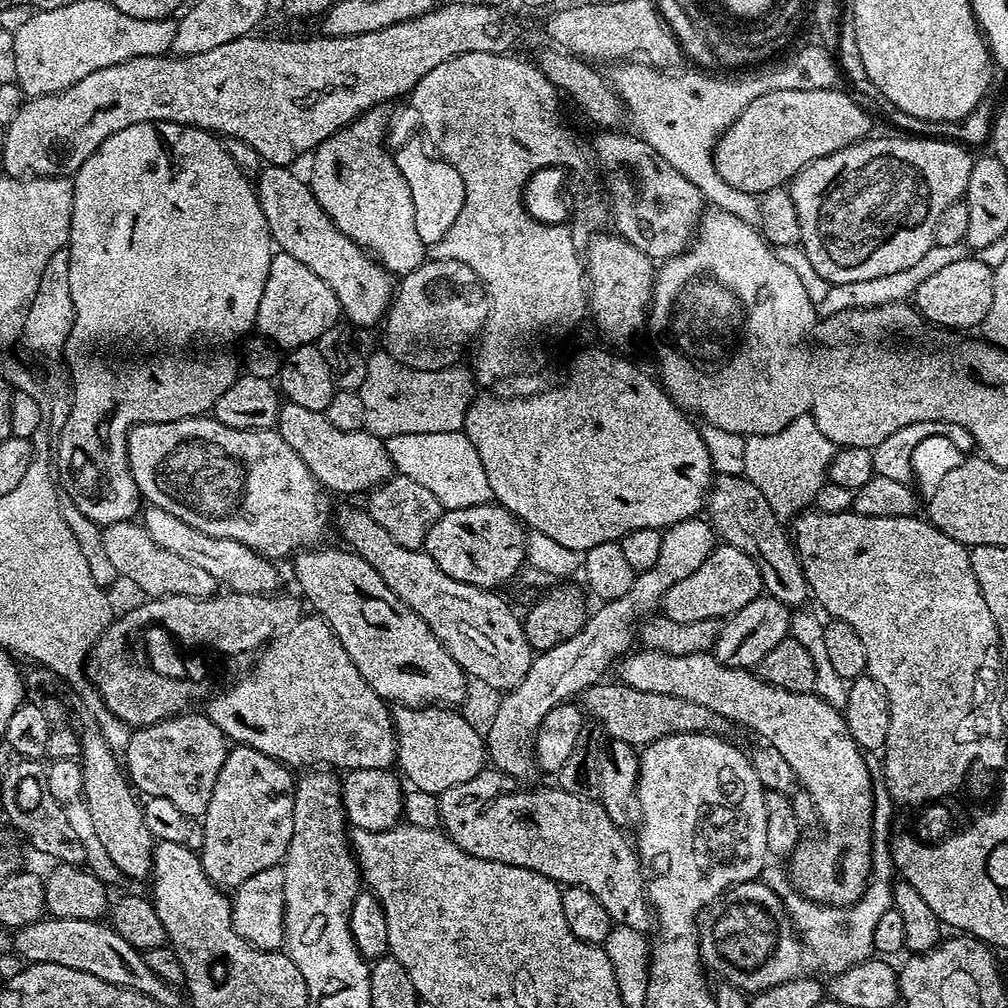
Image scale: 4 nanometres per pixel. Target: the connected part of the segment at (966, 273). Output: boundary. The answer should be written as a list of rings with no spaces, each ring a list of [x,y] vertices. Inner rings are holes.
[[[965,258],[936,271],[918,286],[914,307],[929,325],[945,330],[976,328],[989,319],[994,302],[995,275],[992,267],[981,258]]]

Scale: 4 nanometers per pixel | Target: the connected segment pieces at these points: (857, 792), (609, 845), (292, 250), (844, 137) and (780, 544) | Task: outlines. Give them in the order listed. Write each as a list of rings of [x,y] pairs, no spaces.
[[[633,650],[619,661],[618,669],[619,668],[620,675],[618,675],[618,680],[620,683],[633,687],[634,690],[652,691],[654,694],[676,695],[678,698],[684,698],[689,702],[696,702],[701,706],[706,706],[706,708],[712,710],[715,715],[724,716],[725,719],[733,725],[742,724],[744,727],[749,728],[750,731],[757,732],[757,734],[761,736],[759,739],[763,741],[763,743],[772,744],[774,747],[777,747],[779,753],[782,754],[782,758],[786,758],[786,761],[793,767],[793,772],[796,774],[797,781],[802,785],[803,791],[808,792],[809,797],[812,800],[815,819],[818,821],[818,824],[820,820],[820,828],[824,831],[821,836],[805,835],[798,843],[796,843],[796,849],[792,851],[791,856],[787,857],[787,874],[791,877],[793,886],[806,899],[810,899],[821,905],[832,905],[834,907],[842,908],[858,902],[865,890],[867,890],[869,880],[872,877],[872,821],[875,814],[876,802],[873,796],[874,783],[872,784],[872,772],[868,769],[867,762],[864,761],[867,760],[865,753],[861,752],[859,746],[856,745],[851,731],[848,728],[848,723],[844,720],[844,713],[841,709],[831,705],[830,702],[824,700],[823,697],[815,691],[795,692],[794,690],[786,690],[785,688],[774,686],[770,681],[765,680],[763,676],[757,674],[755,671],[747,668],[731,668],[726,664],[719,664],[712,652],[671,656],[665,652]]]
[[[483,770],[476,777],[470,778],[464,784],[456,785],[452,789],[446,789],[445,792],[440,793],[439,809],[440,819],[439,823],[442,825],[443,831],[446,833],[448,839],[453,840],[458,847],[466,850],[468,854],[474,854],[476,858],[486,858],[487,860],[501,860],[510,866],[522,866],[523,868],[532,868],[538,874],[542,874],[546,878],[555,880],[564,886],[577,886],[579,888],[586,888],[590,890],[595,897],[602,902],[602,906],[606,906],[606,912],[610,914],[610,918],[616,924],[626,924],[643,932],[645,934],[651,933],[651,928],[654,928],[654,913],[652,905],[648,902],[648,885],[644,882],[644,870],[640,867],[640,857],[636,855],[636,849],[623,836],[621,825],[616,824],[611,820],[610,814],[606,812],[600,803],[599,799],[589,798],[587,796],[579,796],[578,794],[570,794],[566,790],[562,790],[559,786],[552,786],[552,788],[528,788],[532,786],[524,786],[521,792],[515,792],[518,788],[517,781],[513,780],[511,776],[507,776],[505,772],[497,772],[495,770]]]
[[[284,166],[261,167],[254,180],[256,197],[260,199],[262,214],[268,223],[275,247],[281,252],[298,258],[334,290],[340,303],[343,319],[368,328],[385,319],[394,295],[394,276],[367,248],[360,247],[324,213],[314,198],[311,187]]]
[[[836,88],[774,90],[754,98],[720,135],[712,153],[718,174],[734,190],[759,194],[787,185],[798,170],[857,140],[865,139],[872,120],[860,104]]]
[[[720,473],[713,479],[708,498],[708,516],[717,537],[735,546],[760,565],[764,588],[770,595],[791,608],[803,607],[810,596],[808,580],[800,567],[795,545],[785,532],[785,525],[776,518],[770,502],[761,490],[743,475]]]

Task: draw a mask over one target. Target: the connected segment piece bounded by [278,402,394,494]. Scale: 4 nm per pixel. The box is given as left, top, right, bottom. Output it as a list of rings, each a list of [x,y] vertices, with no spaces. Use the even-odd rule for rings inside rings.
[[[287,402],[281,403],[278,431],[286,446],[290,446],[290,450],[294,450],[294,454],[298,454],[302,462],[306,462],[314,478],[320,481],[329,493],[368,494],[393,475],[392,459],[386,452],[383,439],[365,430],[338,430],[338,426],[330,426],[323,412],[305,410],[302,406]]]

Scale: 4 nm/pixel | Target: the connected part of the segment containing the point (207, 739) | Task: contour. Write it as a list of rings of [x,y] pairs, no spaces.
[[[185,711],[183,714],[172,715],[168,719],[160,720],[156,724],[148,727],[137,727],[132,732],[133,736],[128,740],[128,764],[126,760],[126,772],[130,777],[131,783],[135,785],[145,797],[157,796],[158,798],[168,798],[170,802],[174,802],[174,806],[178,810],[182,810],[186,814],[200,818],[203,817],[206,806],[210,802],[210,794],[214,794],[214,782],[218,782],[218,774],[224,765],[224,759],[228,757],[229,745],[226,743],[224,731],[216,725],[215,719],[211,715],[199,716],[196,712]]]

